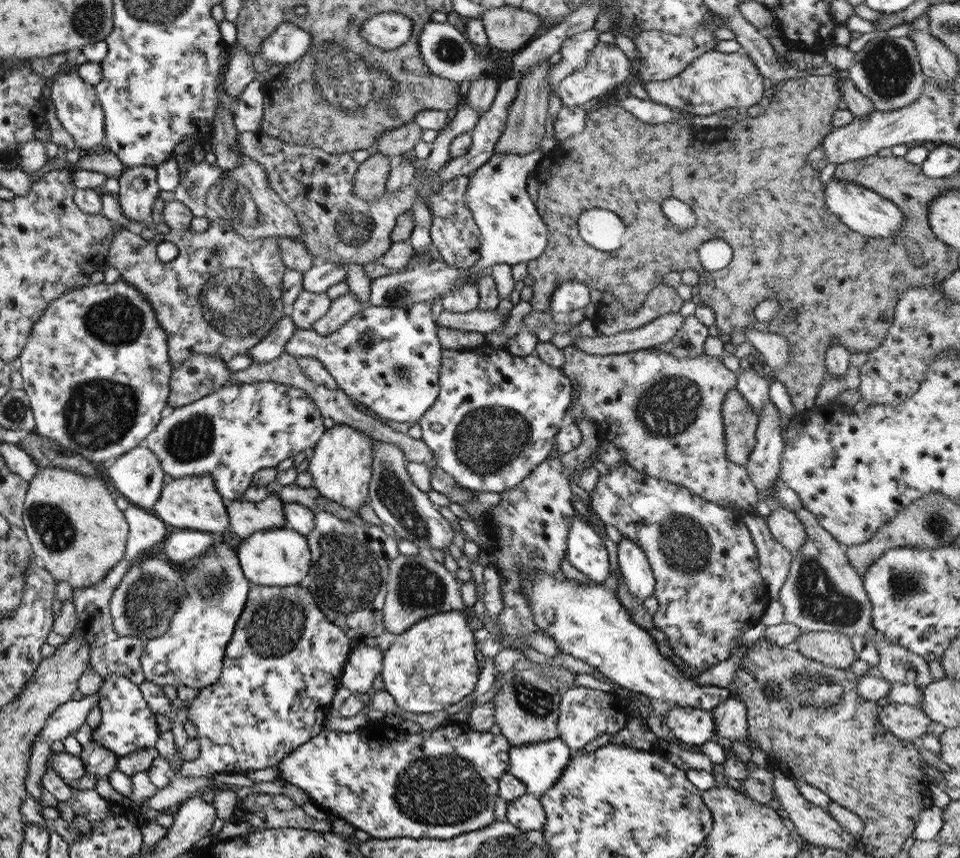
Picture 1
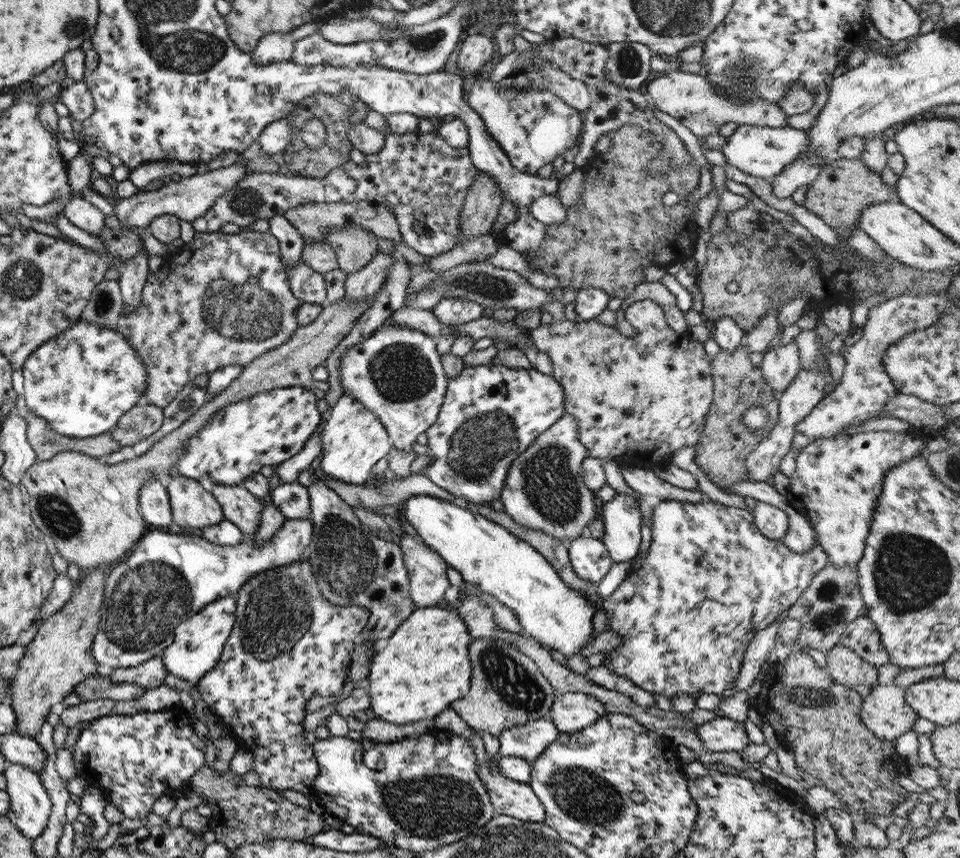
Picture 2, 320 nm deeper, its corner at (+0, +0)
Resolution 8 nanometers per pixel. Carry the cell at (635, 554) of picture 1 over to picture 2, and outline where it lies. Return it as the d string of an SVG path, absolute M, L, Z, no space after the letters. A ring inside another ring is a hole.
M617 493L603 503L604 533L600 538L612 562L627 562L639 550L641 513L631 496Z

